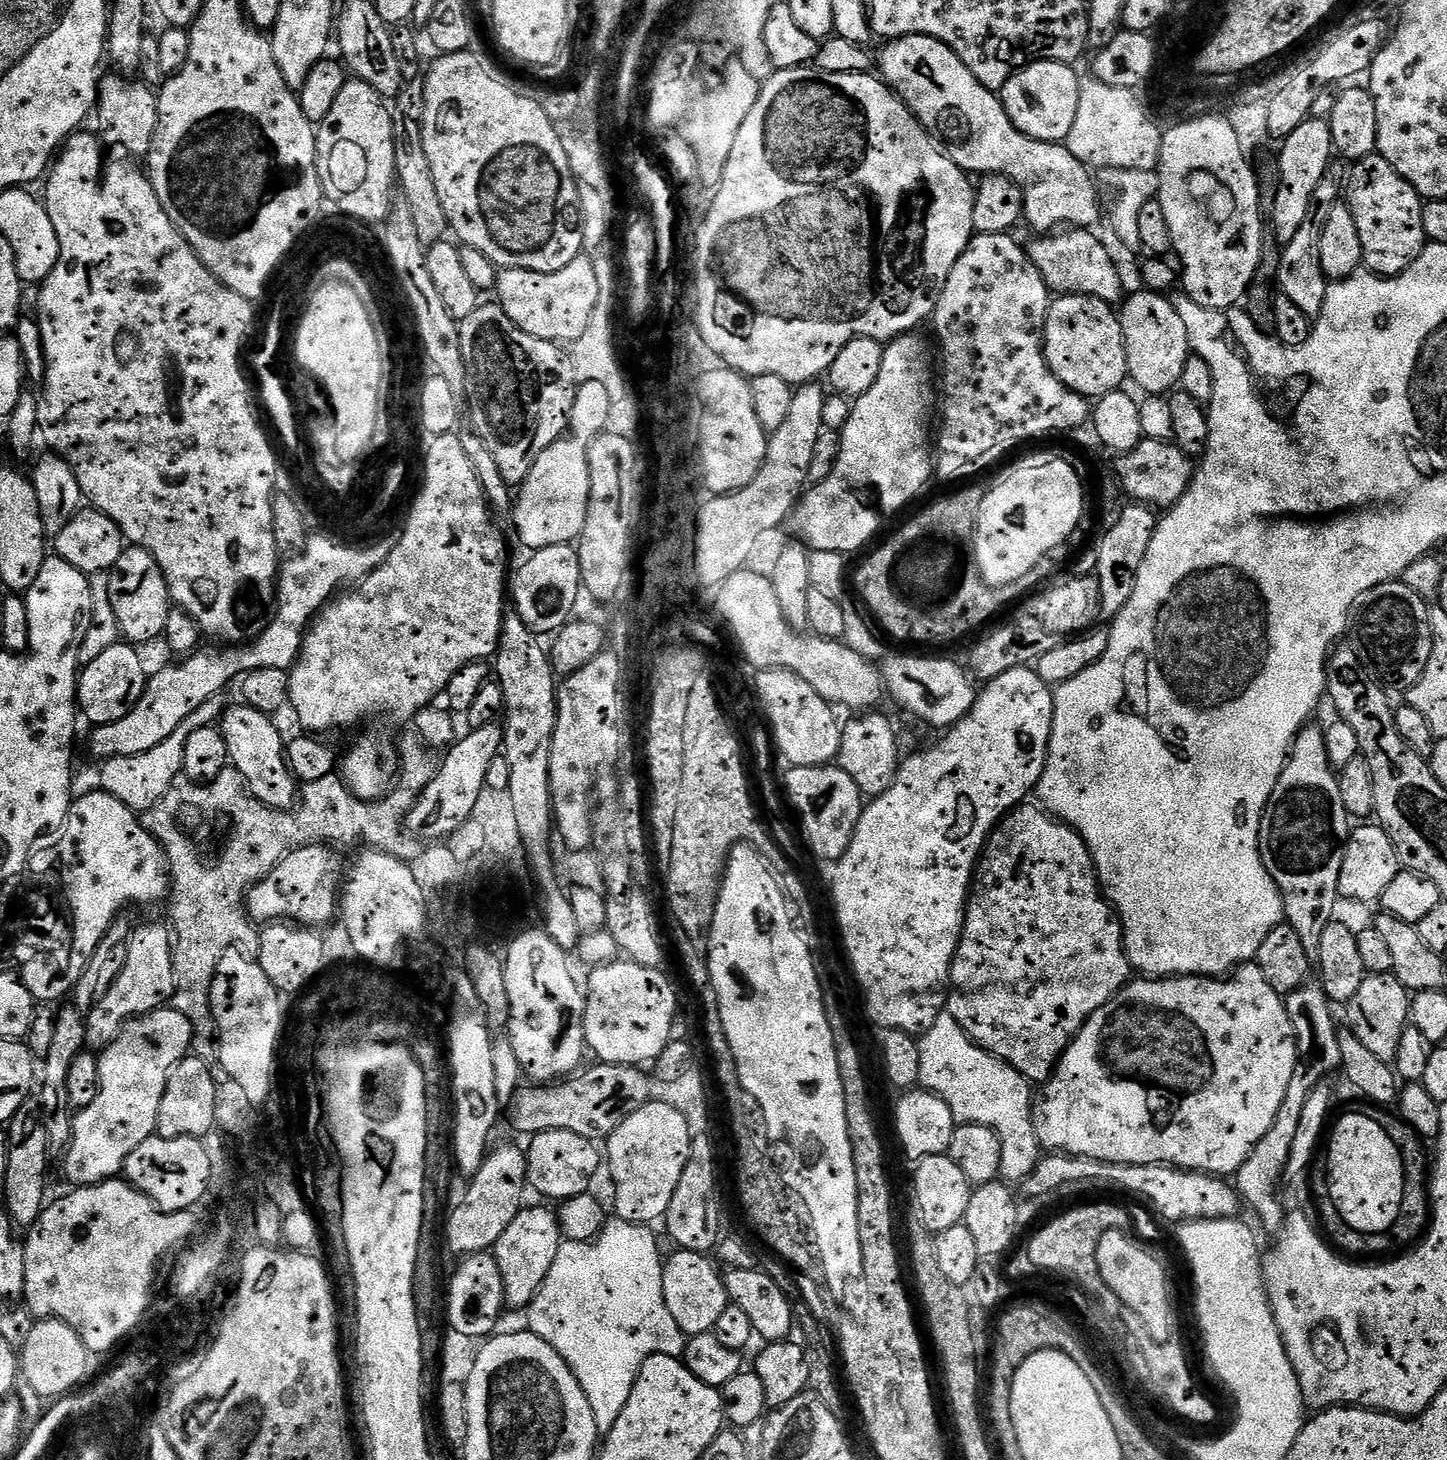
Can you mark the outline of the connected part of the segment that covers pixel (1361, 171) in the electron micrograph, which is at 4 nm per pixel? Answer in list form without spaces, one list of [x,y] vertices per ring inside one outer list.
[[[1378,154],[1355,161],[1351,168],[1352,173],[1346,176],[1346,203],[1348,209],[1354,214],[1354,222],[1358,222],[1358,238],[1362,238],[1362,254],[1364,255],[1363,267],[1367,271],[1376,273],[1377,276],[1400,276],[1420,257],[1420,251],[1424,249],[1426,241],[1422,230],[1422,210],[1424,209],[1425,201],[1416,193],[1414,185],[1406,182],[1406,178],[1402,178],[1402,174],[1398,174],[1398,170],[1394,170],[1394,166],[1390,166],[1390,162],[1386,162],[1386,158],[1382,158]]]

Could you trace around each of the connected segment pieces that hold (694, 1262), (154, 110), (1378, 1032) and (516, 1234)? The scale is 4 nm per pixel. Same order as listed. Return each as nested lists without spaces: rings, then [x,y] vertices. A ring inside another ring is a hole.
[[[676,1250],[673,1253],[672,1257],[664,1260],[662,1274],[662,1298],[666,1298],[666,1310],[670,1310],[674,1322],[678,1322],[685,1337],[711,1332],[722,1310],[726,1310],[730,1303],[724,1276],[719,1272],[721,1269],[715,1263],[712,1265],[703,1252]]]
[[[104,74],[100,77],[98,103],[94,109],[94,120],[100,123],[100,132],[98,131],[99,139],[105,145],[121,144],[126,151],[133,152],[134,155],[140,156],[140,158],[147,157],[148,151],[152,149],[156,127],[160,125],[160,101],[157,93],[144,82],[135,84],[132,78],[129,78],[127,75],[115,75],[108,76],[108,74]]]
[[[1392,972],[1365,975],[1358,994],[1346,1006],[1347,1027],[1363,1042],[1377,1058],[1392,1062],[1398,1054],[1403,1032],[1410,1025],[1410,993],[1398,982]]]
[[[548,1208],[520,1209],[518,1218],[506,1226],[502,1238],[498,1238],[494,1255],[498,1262],[498,1270],[502,1270],[502,1286],[504,1302],[509,1309],[527,1309],[538,1294],[542,1282],[546,1282],[546,1274],[550,1274],[550,1266],[554,1266],[554,1258],[558,1258],[558,1250],[562,1243],[560,1234],[560,1217]]]

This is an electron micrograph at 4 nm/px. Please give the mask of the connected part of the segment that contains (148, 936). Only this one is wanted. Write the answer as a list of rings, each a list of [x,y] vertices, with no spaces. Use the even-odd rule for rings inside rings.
[[[167,923],[144,924],[141,928],[139,925],[133,931],[130,955],[126,958],[126,966],[122,966],[122,974],[114,978],[114,986],[110,986],[106,998],[86,1013],[84,1043],[93,1053],[100,1054],[109,1048],[129,1020],[163,1009],[171,1001],[176,992],[173,951],[174,936]]]

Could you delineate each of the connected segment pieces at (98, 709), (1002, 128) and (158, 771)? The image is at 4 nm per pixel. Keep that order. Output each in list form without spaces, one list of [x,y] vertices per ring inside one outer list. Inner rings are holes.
[[[117,642],[103,650],[94,661],[83,665],[76,681],[76,702],[83,719],[85,716],[89,720],[89,725],[99,726],[126,718],[126,714],[130,714],[142,698],[149,673],[144,672],[144,664],[136,652],[139,651],[133,645]]]
[[[903,36],[889,39],[885,48],[878,52],[878,72],[885,84],[907,104],[916,119],[935,134],[946,145],[946,151],[959,168],[969,174],[991,174],[1009,176],[1024,190],[1024,220],[1039,233],[1048,234],[1065,226],[1075,226],[1088,230],[1100,220],[1100,196],[1096,193],[1097,181],[1089,167],[1074,158],[1063,143],[1047,144],[1041,140],[1031,140],[1010,122],[1004,104],[993,89],[982,86],[978,78],[958,58],[958,54],[942,41],[928,36]]]
[[[223,695],[211,696],[209,700],[202,702],[202,706],[198,706],[198,710],[194,710],[194,714],[190,714],[190,718],[186,718],[182,726],[178,726],[178,730],[174,730],[174,734],[166,738],[166,742],[154,746],[154,750],[146,750],[146,754],[115,756],[103,761],[101,768],[104,769],[100,772],[99,787],[109,792],[114,798],[118,798],[118,802],[122,802],[137,814],[153,808],[173,788],[178,777],[183,773],[186,742],[190,734],[194,734],[194,730],[211,728],[219,721],[226,707],[224,699]]]

